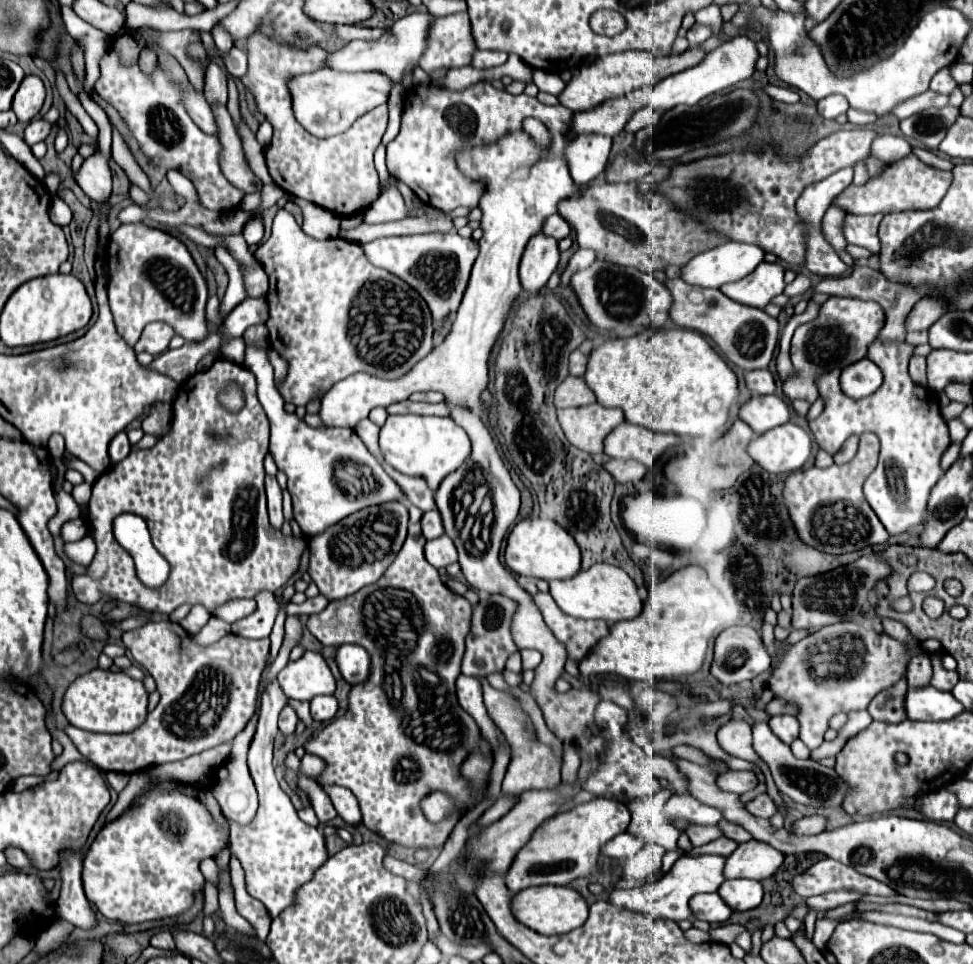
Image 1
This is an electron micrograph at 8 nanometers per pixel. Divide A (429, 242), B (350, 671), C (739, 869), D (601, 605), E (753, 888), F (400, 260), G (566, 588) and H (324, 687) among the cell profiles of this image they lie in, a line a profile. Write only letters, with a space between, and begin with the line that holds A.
A F
B
C
D G
E
H

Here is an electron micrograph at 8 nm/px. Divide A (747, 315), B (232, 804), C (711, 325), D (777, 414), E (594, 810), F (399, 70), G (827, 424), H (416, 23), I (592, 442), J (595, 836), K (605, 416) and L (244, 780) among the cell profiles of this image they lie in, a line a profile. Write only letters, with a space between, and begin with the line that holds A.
A C
B L
D
E J
F H
G
I K

